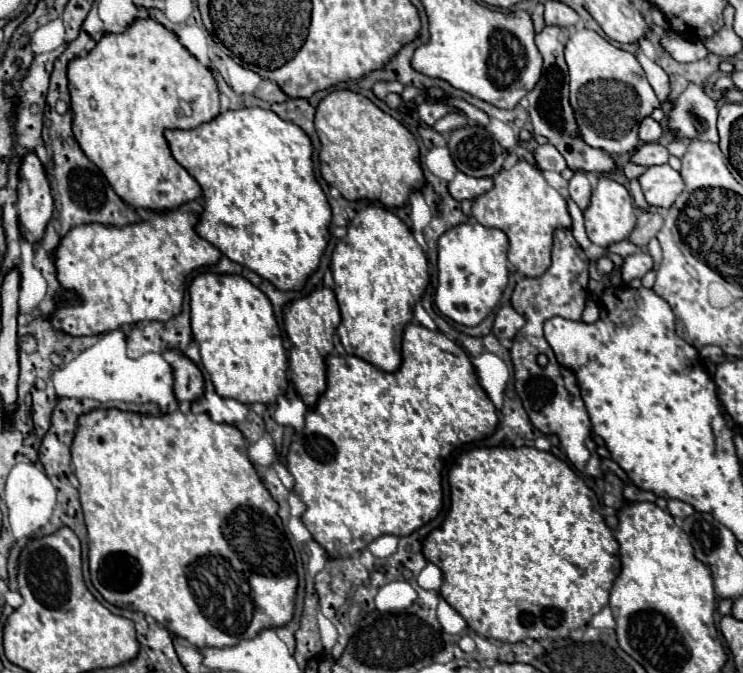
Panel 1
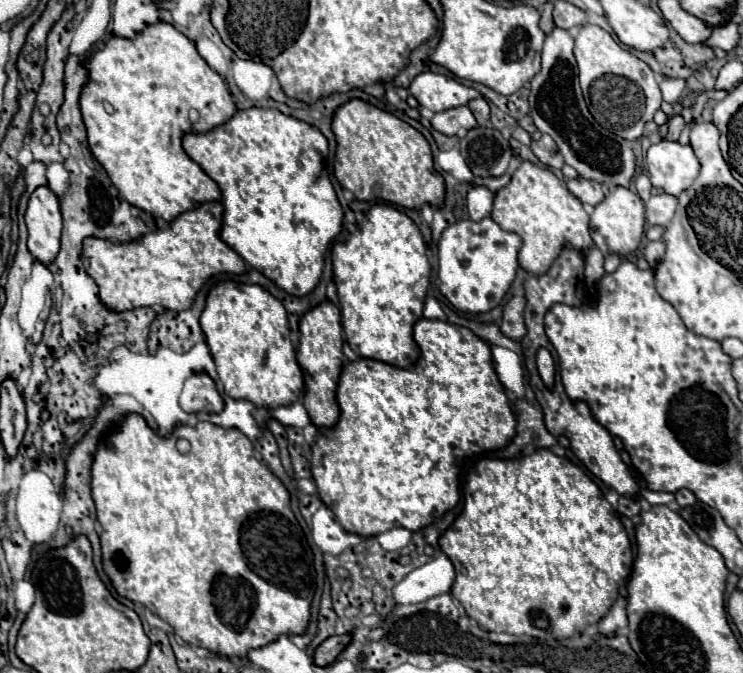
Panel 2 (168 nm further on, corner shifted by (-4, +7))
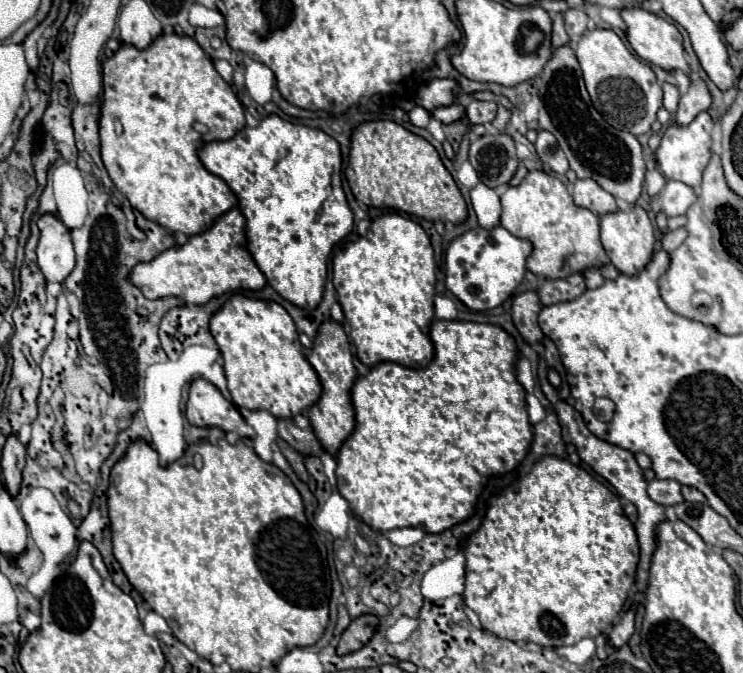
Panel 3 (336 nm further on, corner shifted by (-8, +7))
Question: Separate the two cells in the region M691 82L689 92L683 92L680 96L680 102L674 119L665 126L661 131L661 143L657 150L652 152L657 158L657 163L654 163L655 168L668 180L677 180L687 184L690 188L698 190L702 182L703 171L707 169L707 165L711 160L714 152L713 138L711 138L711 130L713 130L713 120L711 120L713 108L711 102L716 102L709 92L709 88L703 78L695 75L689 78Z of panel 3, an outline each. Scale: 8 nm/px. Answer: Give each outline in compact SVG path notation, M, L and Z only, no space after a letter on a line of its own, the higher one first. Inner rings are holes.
M699 75L689 78L688 82L691 82L689 92L686 94L685 91L680 96L676 114L672 119L672 123L680 124L680 126L687 126L701 112L713 110L711 102L716 102L716 99L711 95L712 93L709 92L705 80Z
M704 111L692 120L687 126L670 123L661 131L661 143L657 150L652 152L657 158L654 163L655 168L668 180L677 180L687 184L690 188L698 190L702 182L703 171L707 169L707 165L711 160L714 152L713 138L711 138L711 130L713 130L713 120L711 120L712 112Z

